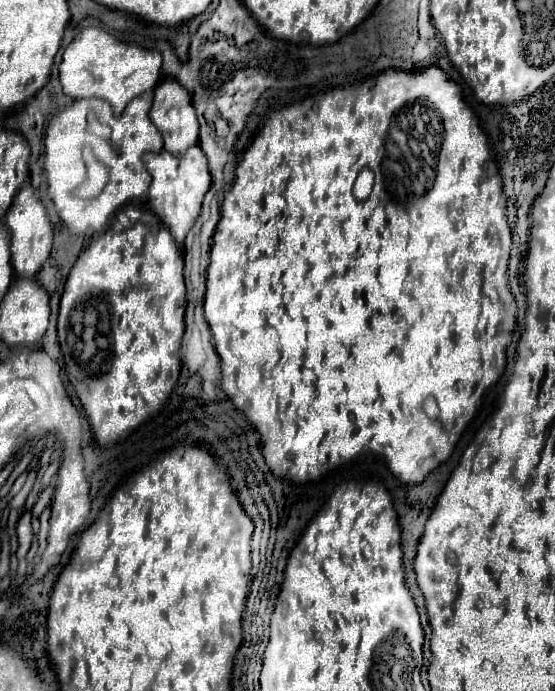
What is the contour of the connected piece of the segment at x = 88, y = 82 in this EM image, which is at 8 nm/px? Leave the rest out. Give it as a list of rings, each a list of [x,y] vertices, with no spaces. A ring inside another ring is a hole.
[[[88,27],[82,29],[80,35],[66,47],[60,63],[60,83],[64,93],[72,99],[106,99],[116,111],[122,111],[132,97],[156,87],[160,79],[160,65],[160,53],[124,43],[98,27]]]

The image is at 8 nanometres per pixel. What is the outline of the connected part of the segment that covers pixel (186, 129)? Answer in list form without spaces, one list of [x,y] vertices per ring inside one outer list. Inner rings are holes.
[[[166,79],[154,89],[154,105],[150,111],[150,119],[160,129],[164,137],[164,149],[168,153],[182,155],[190,145],[198,143],[198,119],[192,105],[192,97],[176,79]]]

